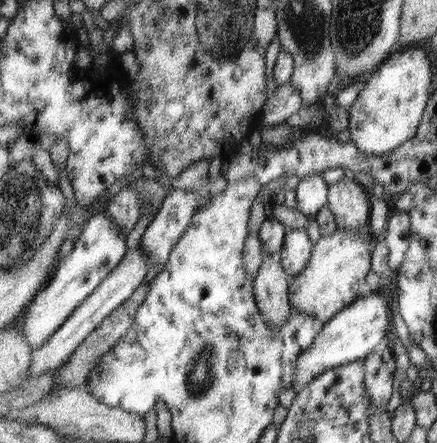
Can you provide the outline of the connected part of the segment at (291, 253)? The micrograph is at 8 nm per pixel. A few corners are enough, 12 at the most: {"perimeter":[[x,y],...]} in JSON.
{"perimeter":[[305,229],[288,230],[280,252],[285,272],[303,273],[315,244]]}

